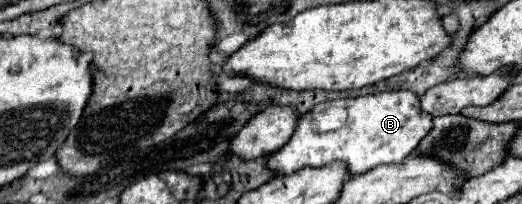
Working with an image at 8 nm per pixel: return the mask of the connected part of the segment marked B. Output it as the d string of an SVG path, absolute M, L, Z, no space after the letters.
M408 90L380 92L380 94L320 102L310 112L300 114L296 130L290 136L290 140L280 150L266 156L266 168L272 170L276 176L288 176L306 166L320 168L320 166L328 166L332 162L344 162L348 174L356 176L356 174L364 174L380 164L398 164L416 150L418 142L422 140L422 136L426 136L430 132L430 126L432 126L432 116L422 112L418 102L420 102L420 98Z

